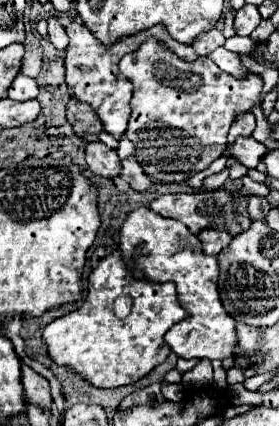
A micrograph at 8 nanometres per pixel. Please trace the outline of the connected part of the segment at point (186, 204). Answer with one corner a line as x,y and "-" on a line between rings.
215,190
215,192
195,192
195,194
165,194
151,202
151,210
161,214
163,218
173,218
183,222
189,232
199,234
205,228
213,230
233,230
233,236
241,232
239,222
235,220
237,214
237,194
229,194
227,190

